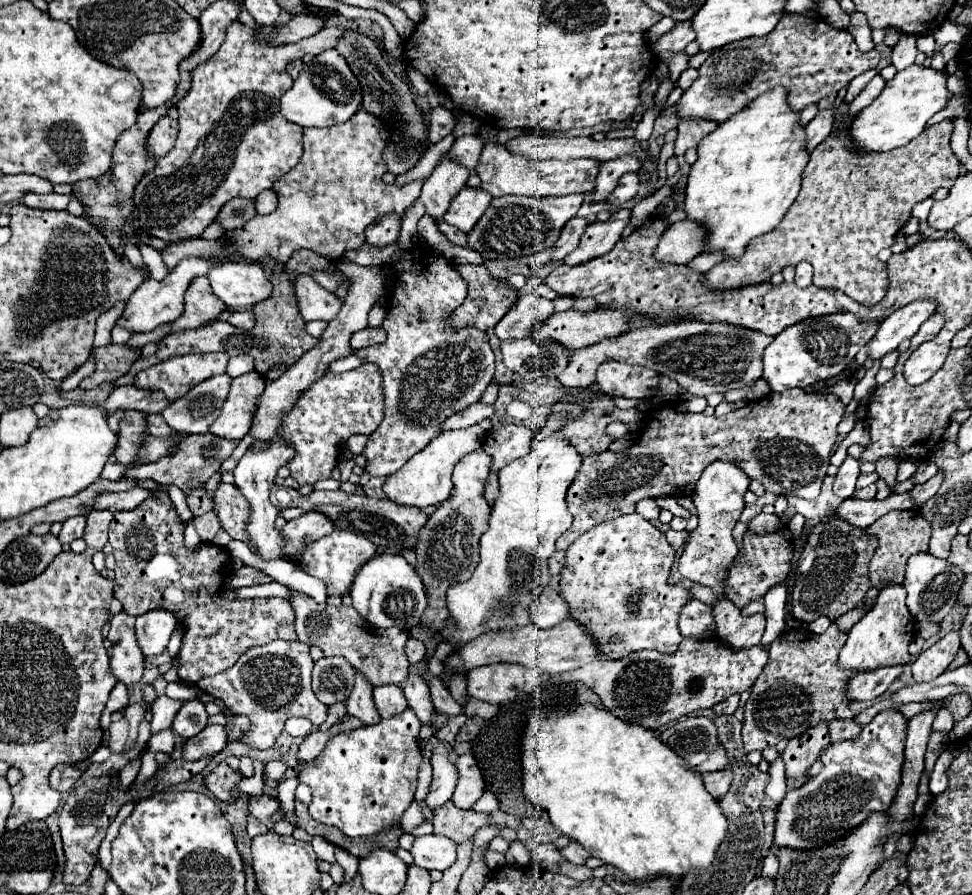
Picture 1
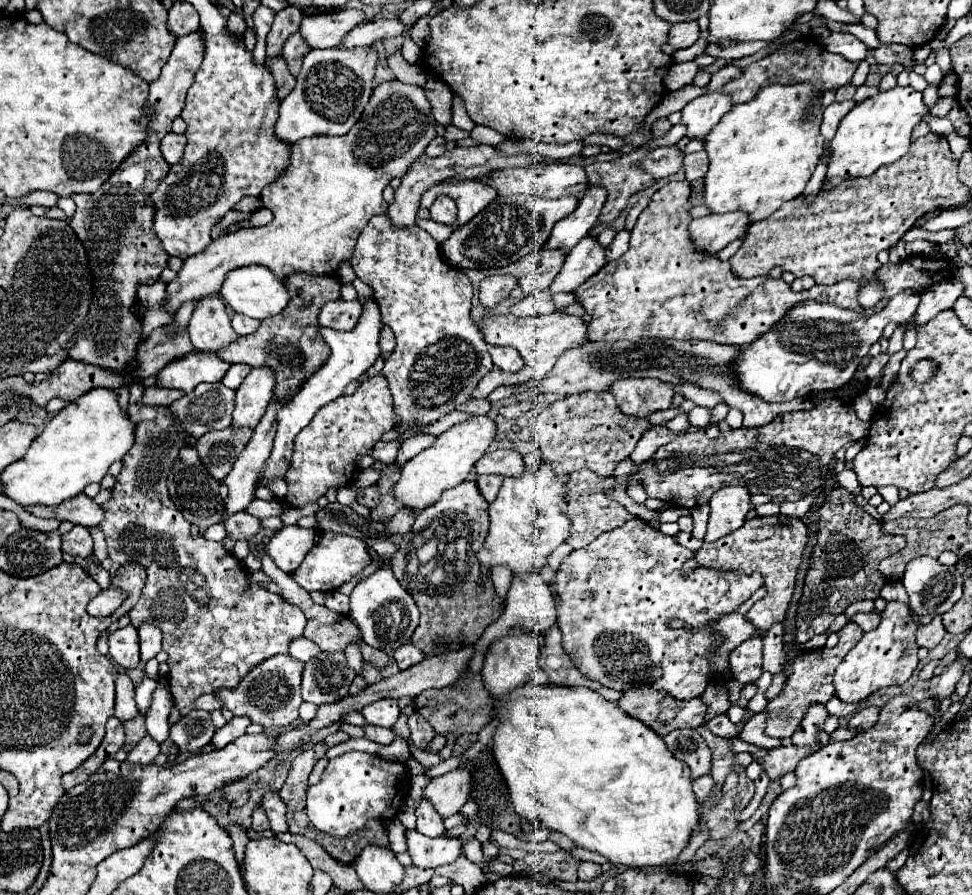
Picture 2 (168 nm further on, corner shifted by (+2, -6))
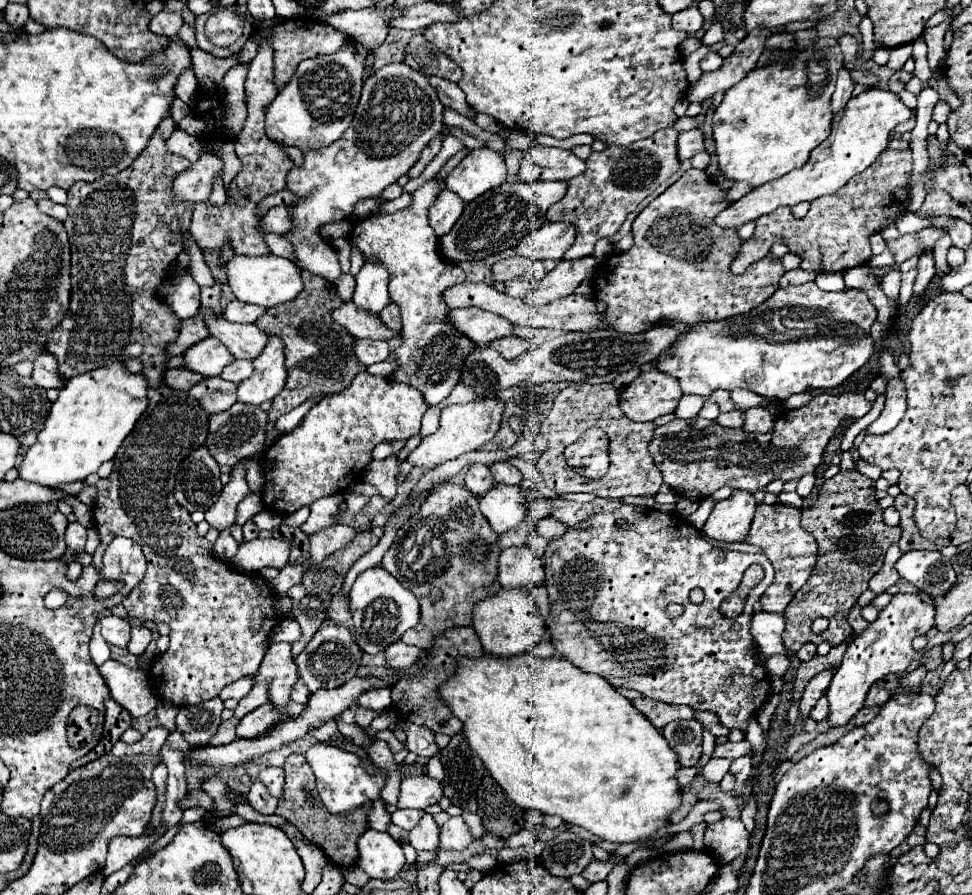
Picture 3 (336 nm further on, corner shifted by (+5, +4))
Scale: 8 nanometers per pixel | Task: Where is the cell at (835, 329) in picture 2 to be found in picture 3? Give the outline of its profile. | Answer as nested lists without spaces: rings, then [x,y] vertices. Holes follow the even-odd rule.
[[[815,283],[785,287],[777,289],[771,299],[751,313],[691,327],[671,349],[659,357],[657,369],[673,375],[685,395],[695,393],[701,397],[707,397],[715,389],[749,389],[765,397],[785,399],[807,389],[831,389],[841,385],[873,355],[873,339],[869,331],[875,321],[877,309],[863,291],[843,289],[837,293],[827,293]]]

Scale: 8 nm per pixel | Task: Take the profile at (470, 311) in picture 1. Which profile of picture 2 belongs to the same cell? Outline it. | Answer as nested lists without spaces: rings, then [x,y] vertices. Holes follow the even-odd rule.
[[[514,275],[486,277],[480,285],[480,301],[486,307],[494,307],[498,301],[506,299],[516,285],[518,285],[518,279]]]

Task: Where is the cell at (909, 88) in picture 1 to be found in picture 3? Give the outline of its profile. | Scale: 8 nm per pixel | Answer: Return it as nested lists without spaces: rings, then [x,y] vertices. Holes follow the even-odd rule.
[[[879,87],[865,89],[857,97],[851,97],[851,101],[833,117],[831,135],[827,137],[827,141],[823,141],[823,145],[817,145],[811,151],[807,165],[793,169],[791,173],[761,187],[755,187],[745,197],[733,201],[727,209],[715,215],[715,223],[723,229],[739,229],[745,223],[751,223],[757,217],[775,211],[779,205],[793,207],[801,201],[813,201],[817,197],[837,193],[837,189],[841,189],[853,175],[865,171],[879,157],[879,153],[887,149],[891,129],[897,123],[907,121],[909,117],[911,109],[899,99],[897,93]]]

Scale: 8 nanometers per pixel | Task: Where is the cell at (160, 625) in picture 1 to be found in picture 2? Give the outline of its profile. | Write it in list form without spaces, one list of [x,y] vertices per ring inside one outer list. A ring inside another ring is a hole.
[[[142,623],[138,627],[138,637],[140,637],[140,659],[146,663],[160,653],[162,633],[158,631],[158,627],[154,627],[150,623]]]

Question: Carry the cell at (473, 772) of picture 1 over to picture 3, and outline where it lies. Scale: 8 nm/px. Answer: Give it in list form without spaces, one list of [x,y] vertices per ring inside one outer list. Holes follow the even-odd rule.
[[[429,775],[411,777],[401,781],[401,795],[399,795],[399,809],[411,807],[411,809],[427,809],[431,805],[437,805],[443,797],[443,787],[437,779]]]

